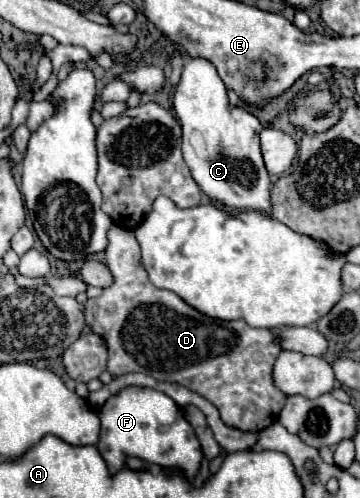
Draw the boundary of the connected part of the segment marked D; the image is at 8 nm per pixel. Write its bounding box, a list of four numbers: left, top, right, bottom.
[85,226,287,432]

